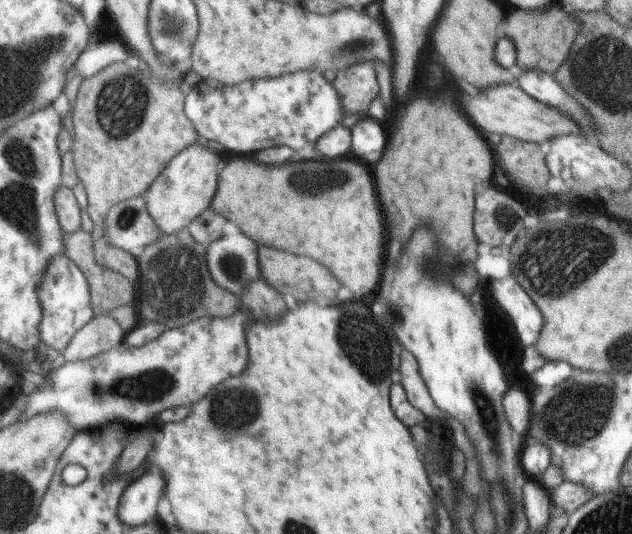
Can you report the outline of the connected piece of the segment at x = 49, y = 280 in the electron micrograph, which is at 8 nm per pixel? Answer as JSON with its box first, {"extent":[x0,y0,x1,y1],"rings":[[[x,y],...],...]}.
{"extent":[41,256,96,351],"rings":[[[61,256],[51,269],[48,269],[44,286],[41,288],[45,316],[42,325],[42,338],[51,348],[66,351],[80,330],[83,330],[96,316],[93,308],[93,296],[85,272],[71,260]]]}

